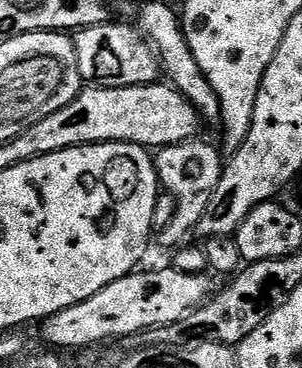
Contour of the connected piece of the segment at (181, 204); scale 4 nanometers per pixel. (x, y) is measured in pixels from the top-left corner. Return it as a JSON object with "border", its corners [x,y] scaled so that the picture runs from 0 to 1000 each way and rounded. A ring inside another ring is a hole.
{"border":[[[636,380],[629,386],[606,386],[593,389],[586,394],[573,397],[546,397],[536,399],[520,416],[517,424],[510,427],[513,432],[513,462],[523,467],[523,484],[526,484],[526,497],[536,505],[536,514],[566,530],[566,535],[579,543],[579,576],[573,587],[573,598],[560,603],[560,609],[550,614],[546,622],[533,625],[523,633],[520,641],[520,658],[530,658],[530,663],[546,671],[560,674],[560,679],[583,677],[586,671],[596,671],[619,649],[613,649],[623,639],[632,641],[636,630],[642,628],[646,614],[652,606],[662,603],[669,579],[679,576],[682,557],[692,554],[692,541],[699,533],[705,533],[705,522],[715,519],[719,500],[728,497],[728,478],[732,467],[738,465],[742,443],[738,443],[738,429],[735,421],[728,418],[728,410],[712,399],[712,405],[692,394],[679,391],[672,386],[659,386],[662,380]]]}

